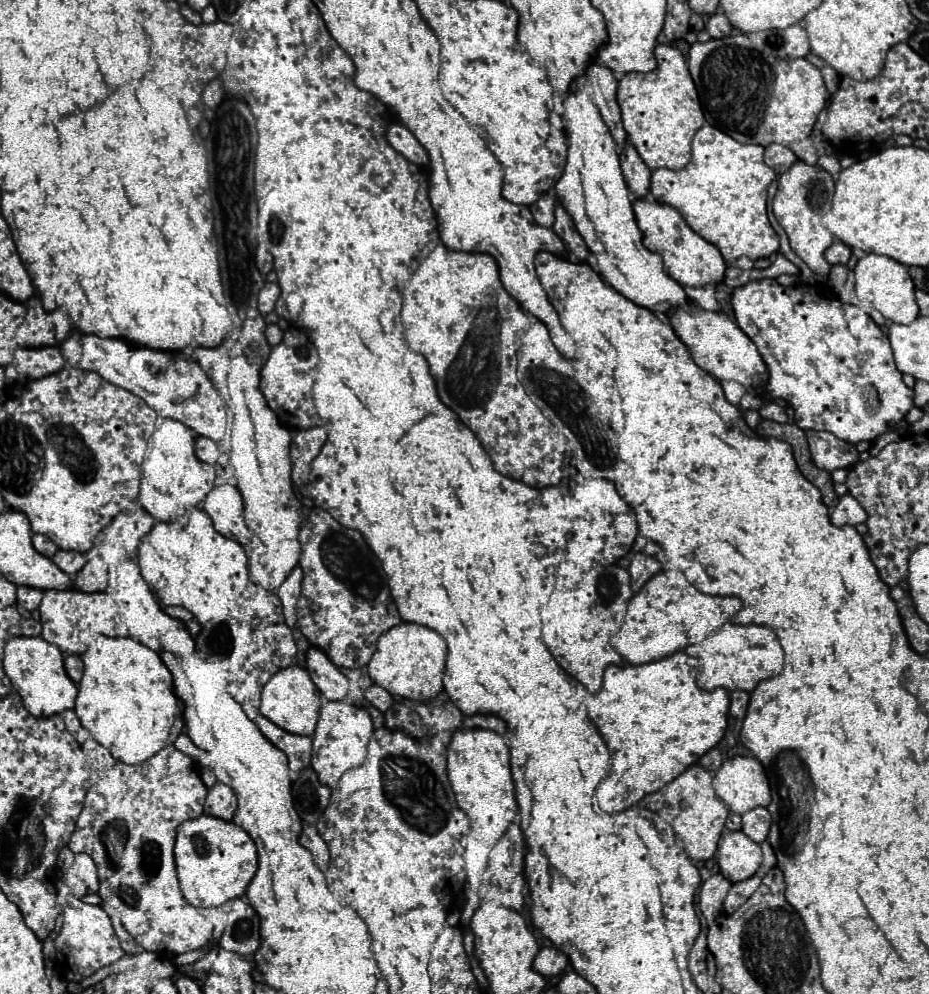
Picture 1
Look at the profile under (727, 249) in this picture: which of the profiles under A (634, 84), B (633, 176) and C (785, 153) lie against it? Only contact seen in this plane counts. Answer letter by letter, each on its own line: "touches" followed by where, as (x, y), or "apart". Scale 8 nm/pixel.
A: touches (691, 154)
B: touches (649, 182)
C: touches (766, 163)

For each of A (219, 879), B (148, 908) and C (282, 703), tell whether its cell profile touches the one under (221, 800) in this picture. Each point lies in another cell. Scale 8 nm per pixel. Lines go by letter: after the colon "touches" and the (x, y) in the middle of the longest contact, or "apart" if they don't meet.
A: touches (217, 817)
B: touches (204, 801)
C: apart

